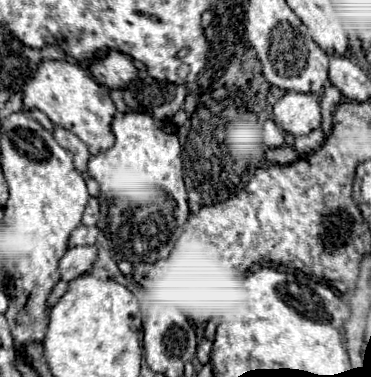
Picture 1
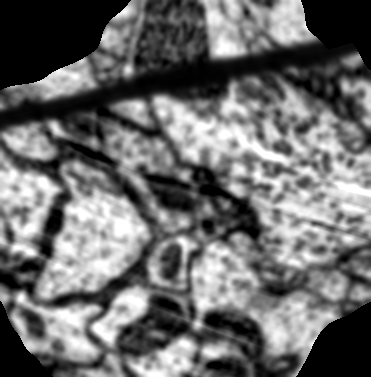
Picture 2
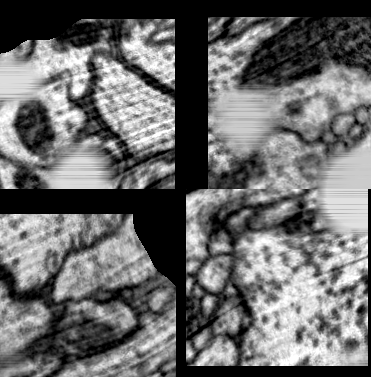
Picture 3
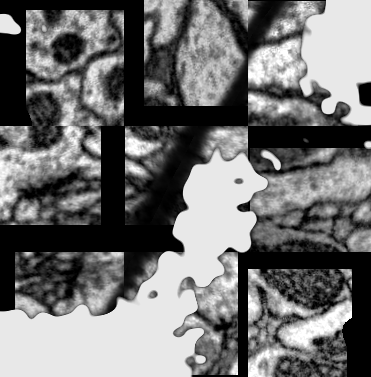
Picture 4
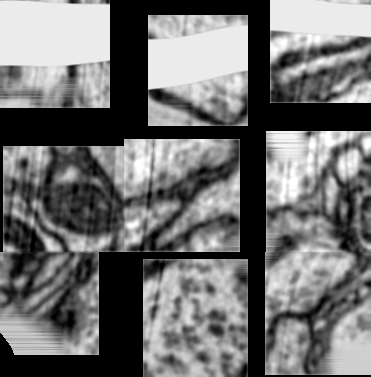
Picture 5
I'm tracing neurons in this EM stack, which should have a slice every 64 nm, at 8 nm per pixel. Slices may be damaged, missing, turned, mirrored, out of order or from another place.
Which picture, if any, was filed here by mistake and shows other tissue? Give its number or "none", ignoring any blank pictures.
1

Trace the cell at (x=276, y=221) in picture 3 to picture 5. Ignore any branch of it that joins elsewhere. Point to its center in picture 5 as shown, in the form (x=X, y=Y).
(x=53, y=264)

